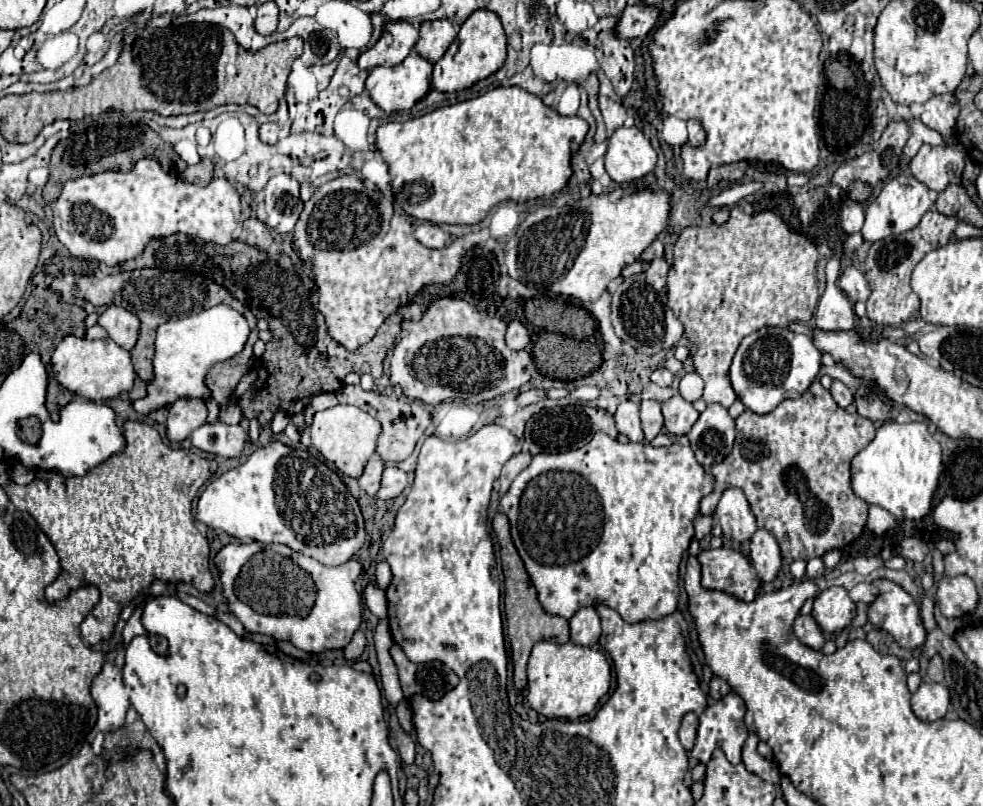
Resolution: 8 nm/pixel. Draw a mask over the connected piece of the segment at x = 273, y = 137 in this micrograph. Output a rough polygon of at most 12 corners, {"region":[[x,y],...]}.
{"region":[[275,122],[259,126],[259,138],[265,144],[275,144],[279,126]]}

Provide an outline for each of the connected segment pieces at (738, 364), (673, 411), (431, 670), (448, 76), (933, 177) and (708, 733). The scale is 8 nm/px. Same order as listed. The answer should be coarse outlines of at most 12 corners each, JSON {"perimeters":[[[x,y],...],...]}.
{"perimeters":[[[767,326],[743,338],[729,378],[769,414],[811,386],[821,352]],[[679,394],[665,400],[665,428],[687,434],[699,416]],[[397,644],[395,660],[405,698],[441,700],[459,684],[443,662],[415,664]],[[475,10],[433,66],[433,88],[459,92],[495,74],[505,30]],[[923,144],[909,170],[941,192],[959,184],[965,148]],[[729,692],[699,716],[691,756],[707,764],[721,746],[741,762],[745,704]]]}

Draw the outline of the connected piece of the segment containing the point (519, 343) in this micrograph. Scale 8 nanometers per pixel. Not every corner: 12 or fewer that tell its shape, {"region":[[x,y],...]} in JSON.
{"region":[[513,320],[507,326],[507,346],[525,350],[531,342],[527,328]]}

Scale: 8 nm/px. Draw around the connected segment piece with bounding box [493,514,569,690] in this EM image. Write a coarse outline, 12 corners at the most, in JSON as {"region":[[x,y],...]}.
{"region":[[495,514],[505,574],[505,616],[515,688],[527,686],[537,640],[569,642],[569,622],[547,614],[509,534]]}

